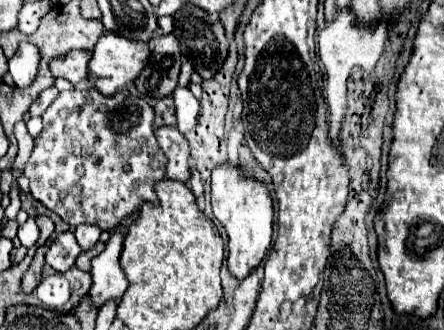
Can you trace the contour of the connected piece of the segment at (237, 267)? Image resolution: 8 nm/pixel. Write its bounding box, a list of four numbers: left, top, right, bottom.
[212,161,272,279]

